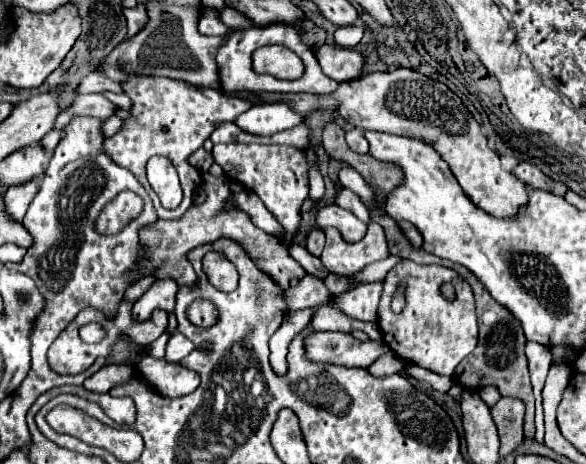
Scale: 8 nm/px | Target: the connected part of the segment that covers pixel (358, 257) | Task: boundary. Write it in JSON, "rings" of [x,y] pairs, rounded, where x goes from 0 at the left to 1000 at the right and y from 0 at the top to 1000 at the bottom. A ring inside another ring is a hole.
{"rings":[[[631,478],[625,509],[608,526],[587,522],[580,500],[573,500],[573,491],[556,491],[553,500],[556,500],[556,534],[546,560],[563,586],[601,595],[614,586],[621,573],[642,560],[655,560],[666,550],[659,509],[648,483]]]}

